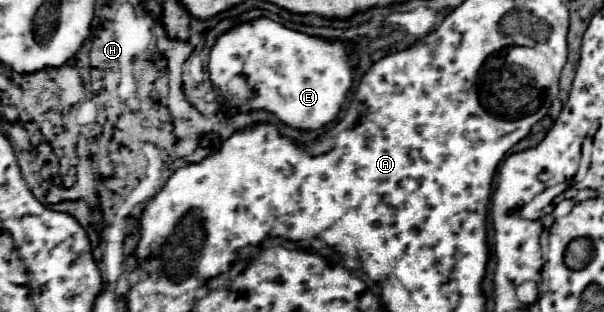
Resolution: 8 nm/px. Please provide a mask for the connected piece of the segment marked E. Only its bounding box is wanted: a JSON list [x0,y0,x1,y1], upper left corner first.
[208,18,356,130]

